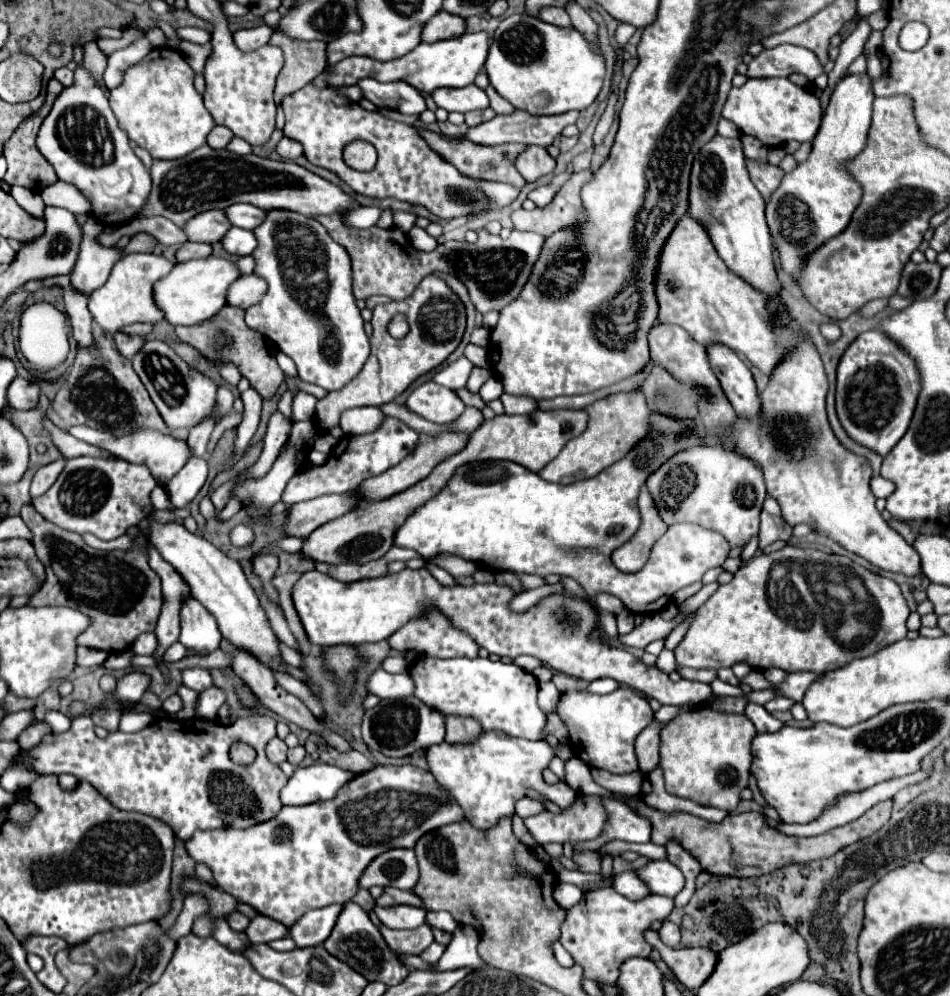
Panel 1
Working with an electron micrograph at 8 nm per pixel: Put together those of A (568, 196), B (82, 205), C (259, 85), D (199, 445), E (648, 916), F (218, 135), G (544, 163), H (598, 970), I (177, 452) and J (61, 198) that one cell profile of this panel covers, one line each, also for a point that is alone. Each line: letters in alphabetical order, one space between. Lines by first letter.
A
B J
C
D
E H
F
G
I

